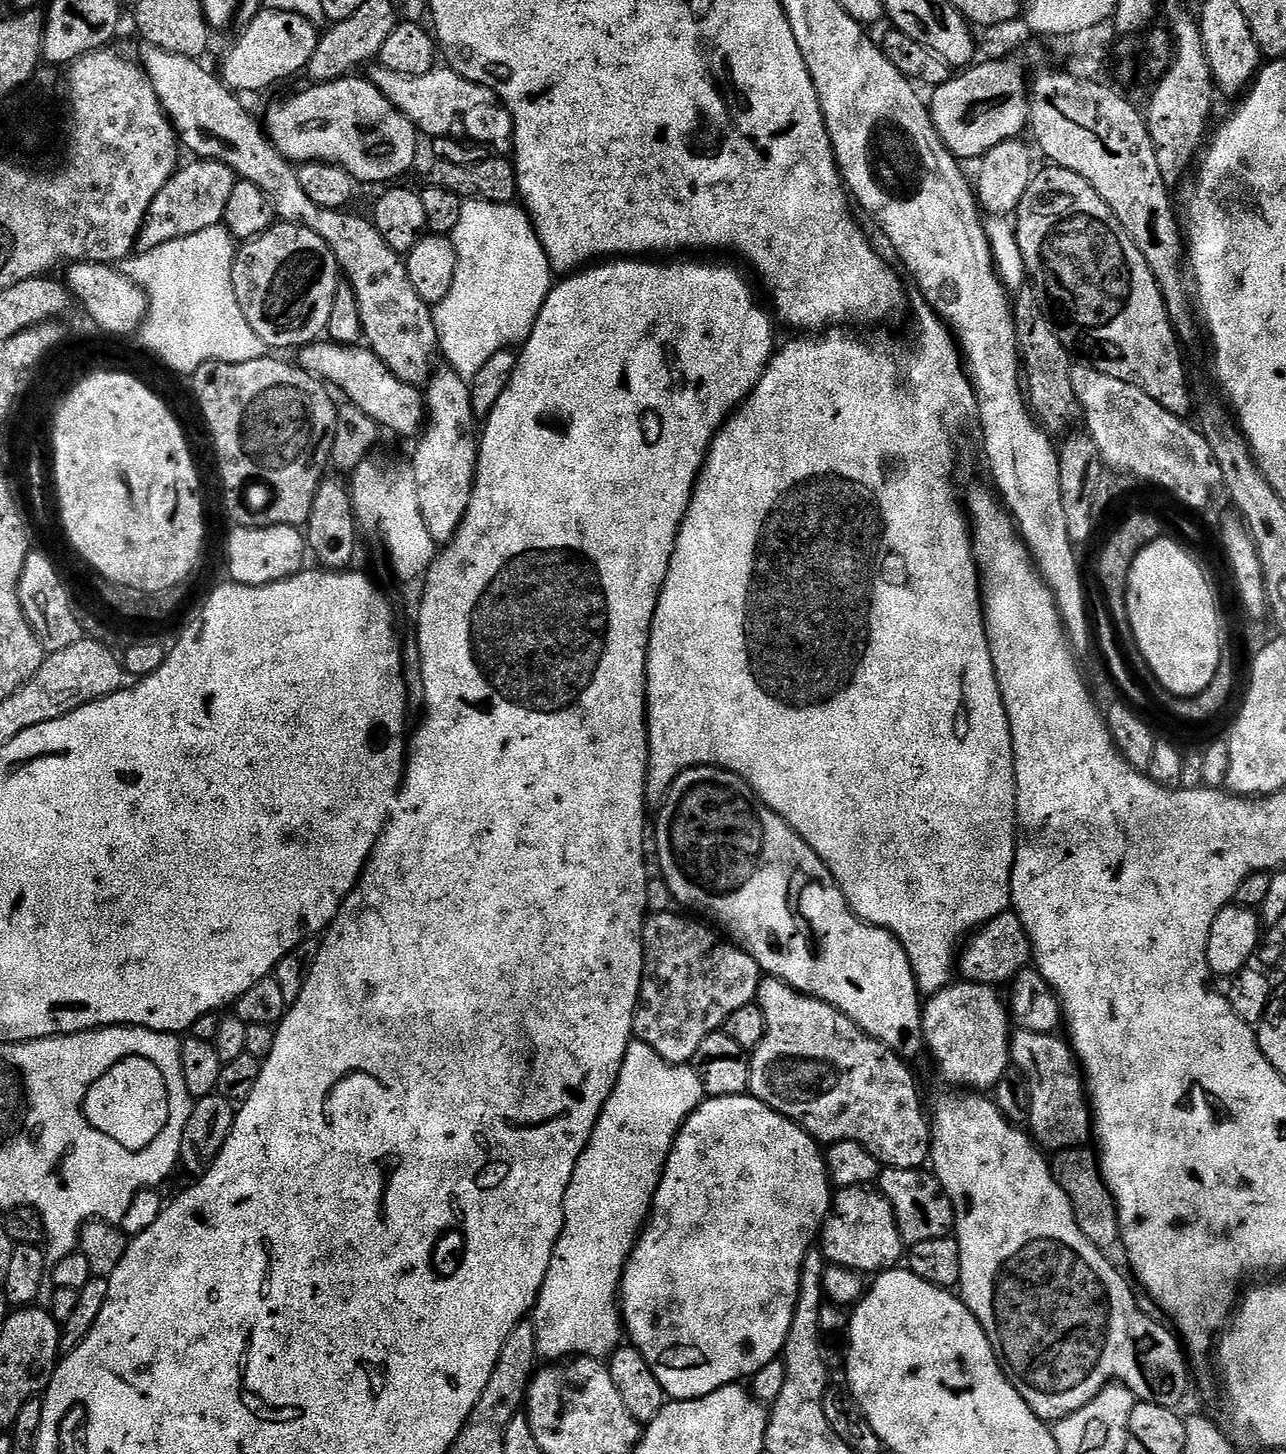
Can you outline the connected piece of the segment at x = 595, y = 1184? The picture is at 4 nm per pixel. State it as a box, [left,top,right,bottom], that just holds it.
[530,1039,706,1362]

